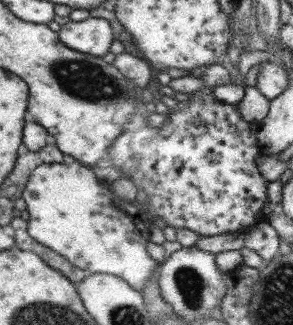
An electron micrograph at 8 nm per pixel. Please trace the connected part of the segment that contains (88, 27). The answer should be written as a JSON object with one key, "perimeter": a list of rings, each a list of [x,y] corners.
{"perimeter":[[[88,17],[78,22],[66,20],[62,22],[58,37],[76,52],[104,57],[117,38],[117,26],[104,18]]]}

